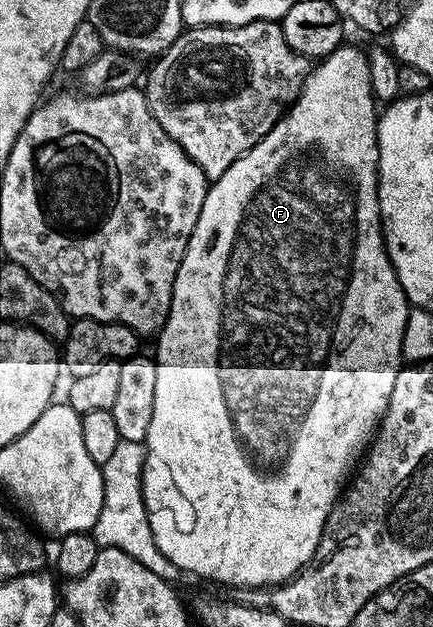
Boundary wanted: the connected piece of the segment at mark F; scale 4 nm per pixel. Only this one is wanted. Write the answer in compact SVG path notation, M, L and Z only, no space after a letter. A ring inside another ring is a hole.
M342 44L335 52L331 52L326 58L320 59L310 69L305 86L300 96L294 100L293 105L285 111L285 115L223 176L212 179L207 196L203 200L203 208L199 212L199 220L195 224L195 232L191 232L191 240L187 244L187 252L179 264L179 272L175 276L175 288L169 315L165 325L159 331L157 342L157 375L155 376L155 409L151 411L151 428L147 428L147 436L143 443L145 448L145 467L141 483L143 484L143 500L147 508L147 520L151 524L151 536L155 536L155 544L159 552L171 560L186 575L198 574L201 578L210 578L213 582L222 582L232 588L272 588L282 585L295 577L300 570L315 556L315 548L323 536L323 528L327 524L327 516L333 511L334 504L343 493L343 487L347 479L354 473L359 459L366 453L367 447L373 440L377 427L381 425L381 418L385 415L387 404L391 400L391 388L395 388L395 376L403 368L401 357L401 345L403 344L403 332L407 324L407 316L411 309L405 298L403 288L397 279L395 268L389 259L389 253L385 251L385 235L381 232L381 213L379 212L379 200L377 199L377 161L379 160L379 148L377 147L377 119L379 106L373 97L371 88L371 68L369 67L368 53L357 46Z

